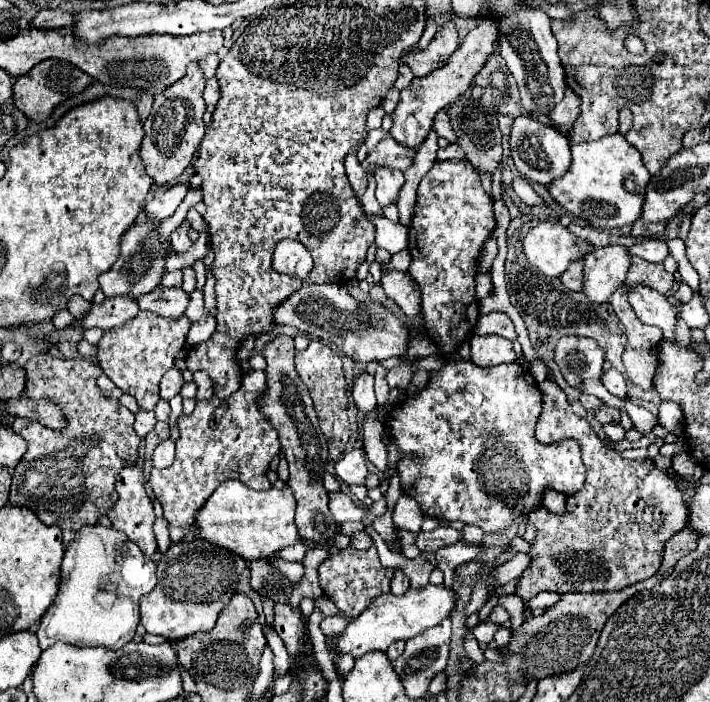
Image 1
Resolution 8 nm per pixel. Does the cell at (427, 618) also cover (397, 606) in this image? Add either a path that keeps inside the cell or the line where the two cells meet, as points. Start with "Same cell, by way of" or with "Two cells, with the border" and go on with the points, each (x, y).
Same cell, by way of (412, 609)

